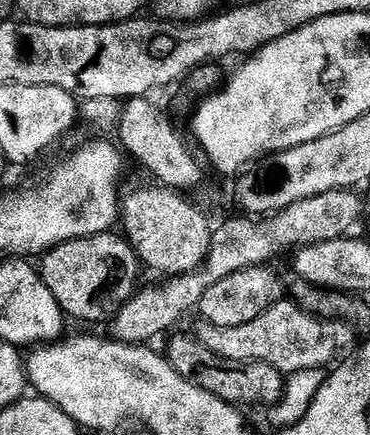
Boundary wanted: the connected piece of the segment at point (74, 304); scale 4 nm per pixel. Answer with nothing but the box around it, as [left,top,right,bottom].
[41,230,140,324]

